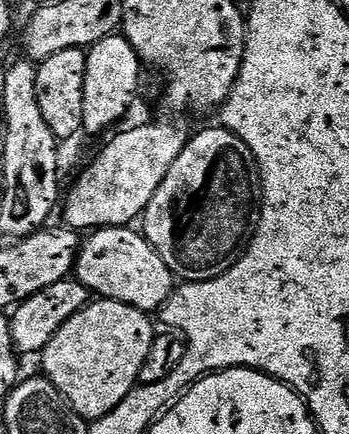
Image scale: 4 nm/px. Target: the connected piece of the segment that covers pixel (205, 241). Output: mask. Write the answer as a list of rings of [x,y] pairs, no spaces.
[[[223,125],[191,136],[142,216],[142,234],[177,280],[210,281],[244,256],[260,220],[260,170],[254,153]]]

